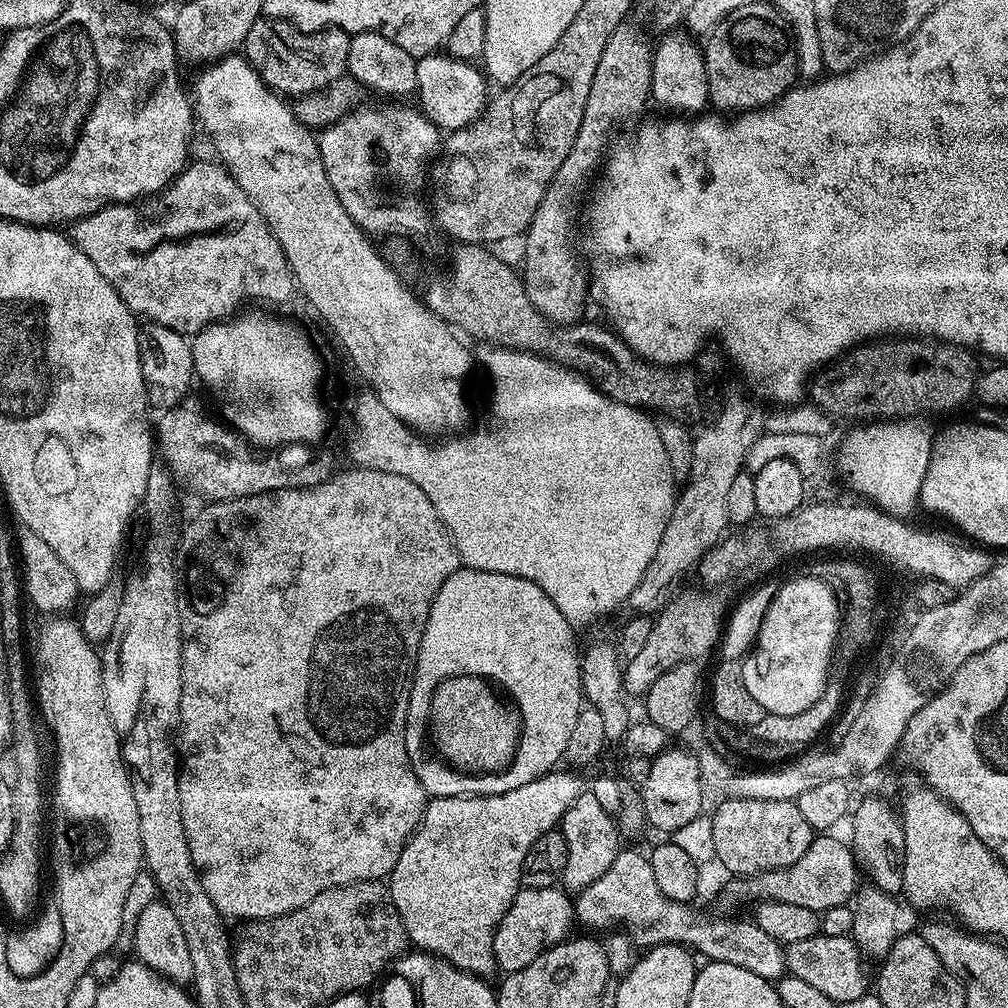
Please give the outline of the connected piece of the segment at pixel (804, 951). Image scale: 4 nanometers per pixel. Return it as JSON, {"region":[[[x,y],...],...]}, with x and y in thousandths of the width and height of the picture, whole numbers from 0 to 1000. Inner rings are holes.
{"region":[[[811,927],[800,931],[800,935],[788,935],[780,940],[780,960],[785,967],[796,971],[801,977],[815,982],[826,995],[847,994],[847,990],[862,987],[863,970],[857,961],[859,948],[849,938],[844,928],[821,930]]]}

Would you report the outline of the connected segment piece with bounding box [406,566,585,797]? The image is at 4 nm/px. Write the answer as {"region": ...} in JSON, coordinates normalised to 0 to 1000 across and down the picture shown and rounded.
{"region":[[[458,562],[450,569],[446,569],[446,573],[442,573],[442,577],[438,577],[438,585],[435,585],[435,589],[427,601],[427,613],[423,617],[423,625],[419,629],[419,637],[415,641],[415,653],[413,654],[411,669],[409,670],[409,680],[407,681],[407,700],[403,704],[403,716],[406,720],[413,720],[413,718],[424,719],[426,717],[429,709],[431,685],[439,675],[444,675],[448,671],[479,671],[485,677],[491,677],[493,680],[496,678],[508,689],[509,695],[507,694],[507,697],[510,699],[511,705],[516,712],[516,735],[512,741],[512,751],[495,768],[465,768],[449,762],[447,758],[434,752],[428,745],[426,745],[427,747],[421,746],[424,742],[427,742],[426,735],[423,733],[423,730],[423,735],[421,735],[419,727],[410,725],[407,730],[408,745],[406,745],[405,751],[413,762],[413,767],[419,776],[419,780],[425,783],[430,791],[489,790],[490,788],[502,788],[502,784],[514,784],[514,780],[522,780],[522,776],[530,776],[534,772],[538,772],[543,766],[549,765],[555,759],[552,757],[557,757],[560,754],[562,736],[565,733],[565,727],[569,724],[569,716],[573,713],[573,704],[580,697],[577,677],[575,676],[575,652],[577,647],[574,642],[571,644],[571,631],[567,627],[570,627],[569,621],[562,613],[558,613],[558,609],[554,606],[554,601],[550,601],[550,597],[546,597],[546,593],[542,593],[542,589],[538,589],[538,585],[534,585],[534,581],[530,581],[530,577],[526,577],[517,571],[511,571],[510,569],[490,569],[486,565],[470,565],[469,563]]]}

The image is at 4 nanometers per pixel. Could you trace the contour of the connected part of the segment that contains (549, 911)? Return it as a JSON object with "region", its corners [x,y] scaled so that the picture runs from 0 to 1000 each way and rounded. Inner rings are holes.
{"region":[[[519,880],[491,923],[490,948],[493,959],[502,966],[521,961],[541,941],[564,928],[569,910],[568,892],[559,882]]]}

